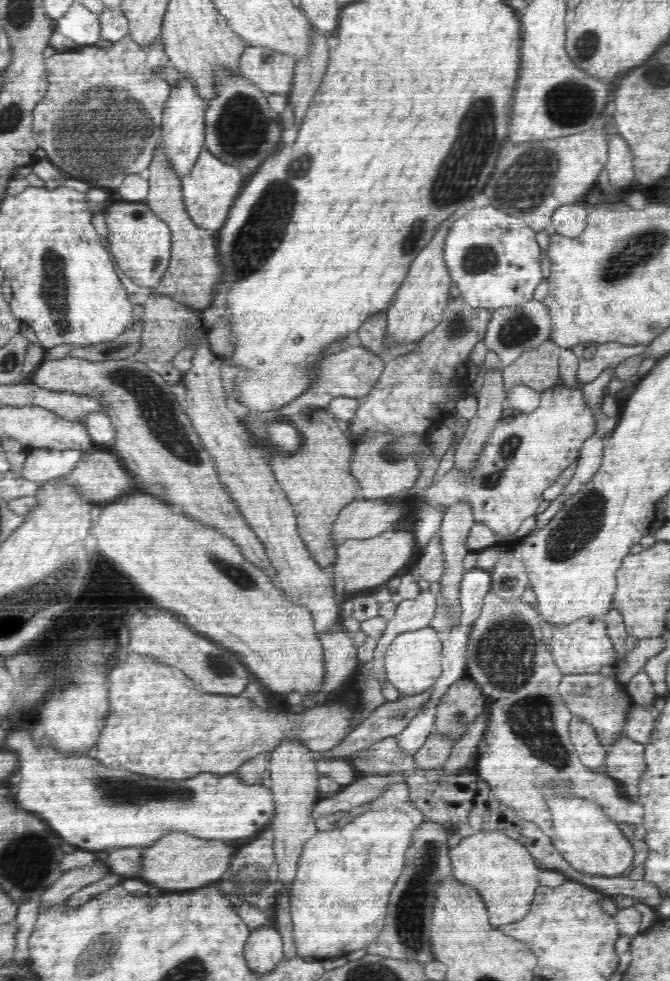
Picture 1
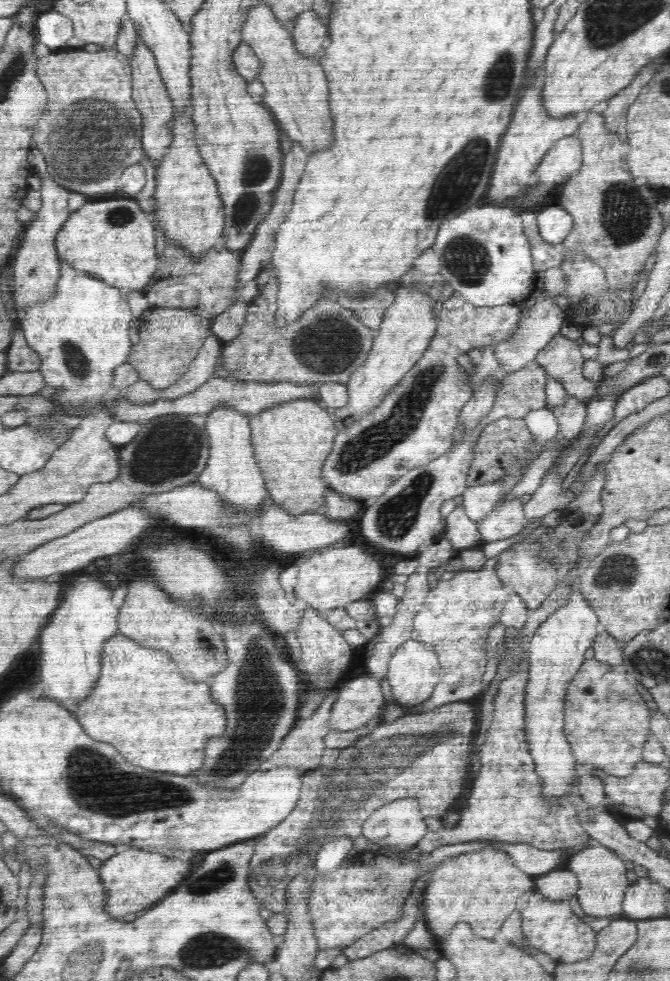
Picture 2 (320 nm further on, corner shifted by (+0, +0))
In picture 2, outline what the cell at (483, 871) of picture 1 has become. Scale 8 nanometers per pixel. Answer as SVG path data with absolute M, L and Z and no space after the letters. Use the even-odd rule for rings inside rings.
M495 848L450 856L434 870L426 886L423 915L428 931L438 938L448 938L458 922L466 922L476 936L492 940L508 914L516 910L516 900L536 890L535 879L535 876L518 870L507 854Z

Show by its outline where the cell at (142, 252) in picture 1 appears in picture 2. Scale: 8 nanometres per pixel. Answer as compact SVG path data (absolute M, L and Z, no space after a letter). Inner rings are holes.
M134 198L114 200L89 200L60 227L55 238L55 249L61 262L68 262L78 272L94 276L98 280L125 292L141 290L154 278L159 261L154 248L156 235L153 217L140 209Z

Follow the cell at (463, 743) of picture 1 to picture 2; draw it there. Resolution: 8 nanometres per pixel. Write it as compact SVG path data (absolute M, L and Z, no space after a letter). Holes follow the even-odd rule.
M400 798L368 815L362 834L380 846L414 847L426 836L424 819L415 798Z

